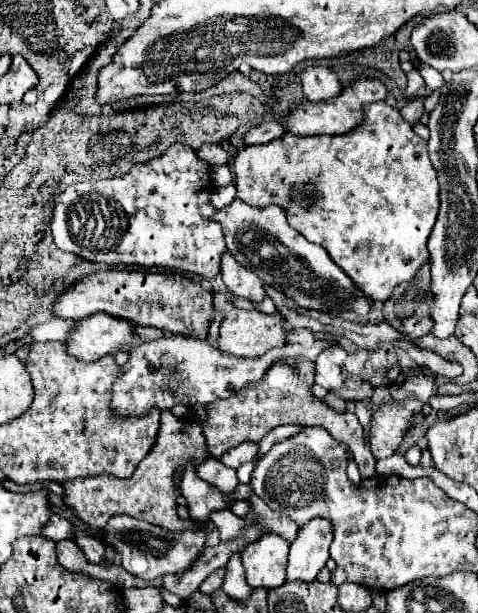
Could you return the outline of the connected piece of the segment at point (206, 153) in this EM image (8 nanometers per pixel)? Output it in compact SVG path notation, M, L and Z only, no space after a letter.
M202 144L196 154L208 162L210 166L216 166L216 164L226 164L228 160L228 152L222 148L222 144Z

